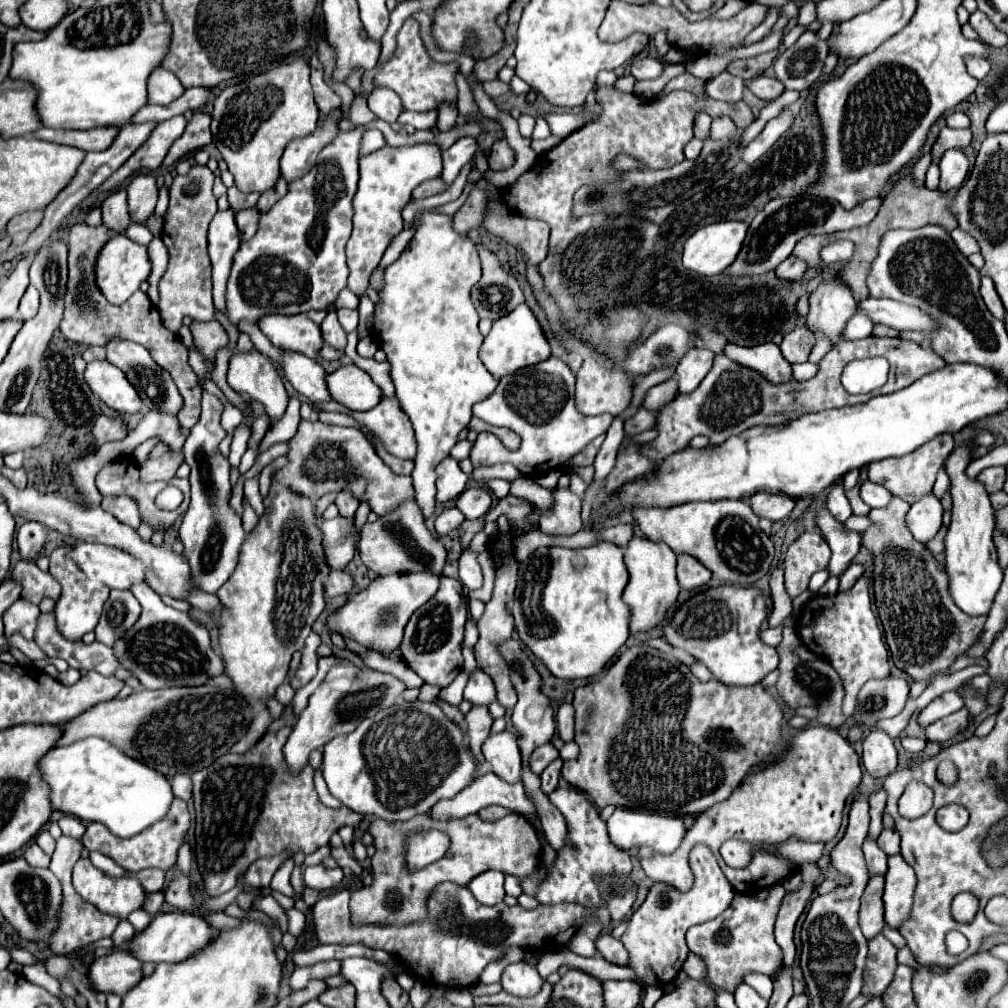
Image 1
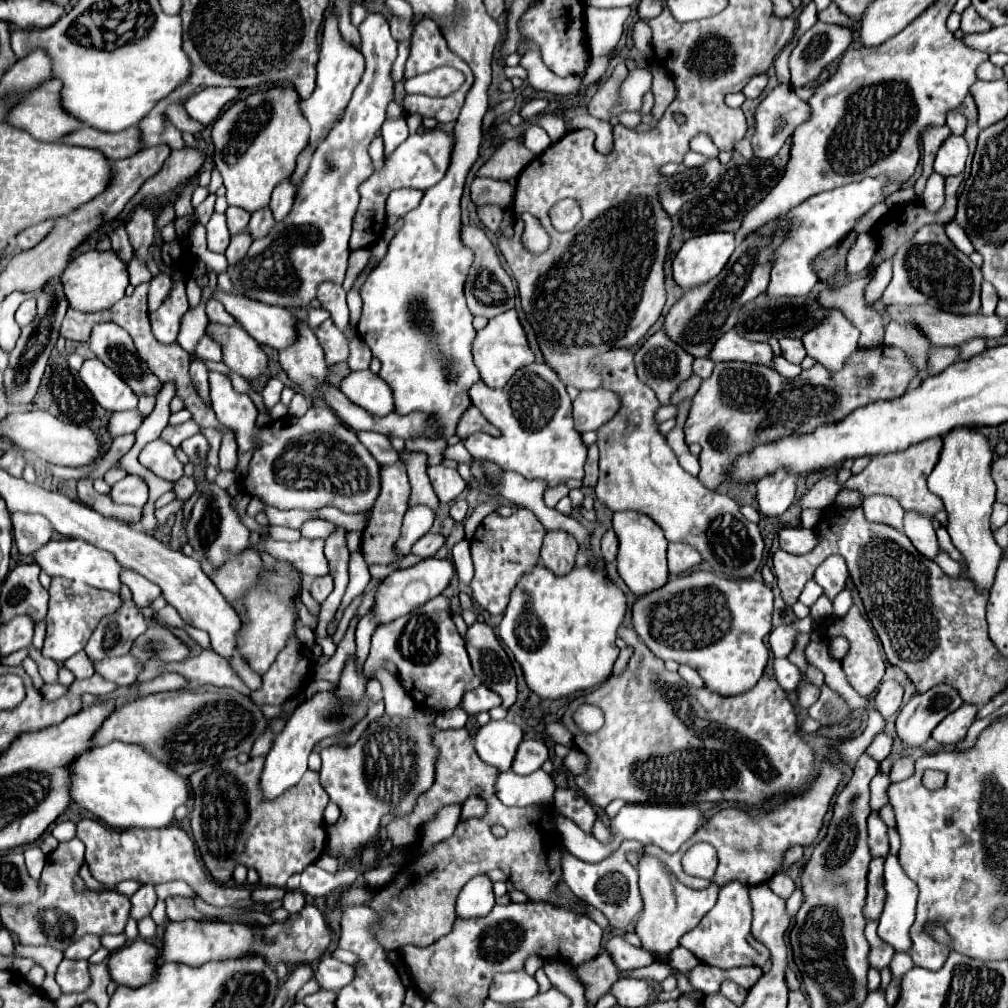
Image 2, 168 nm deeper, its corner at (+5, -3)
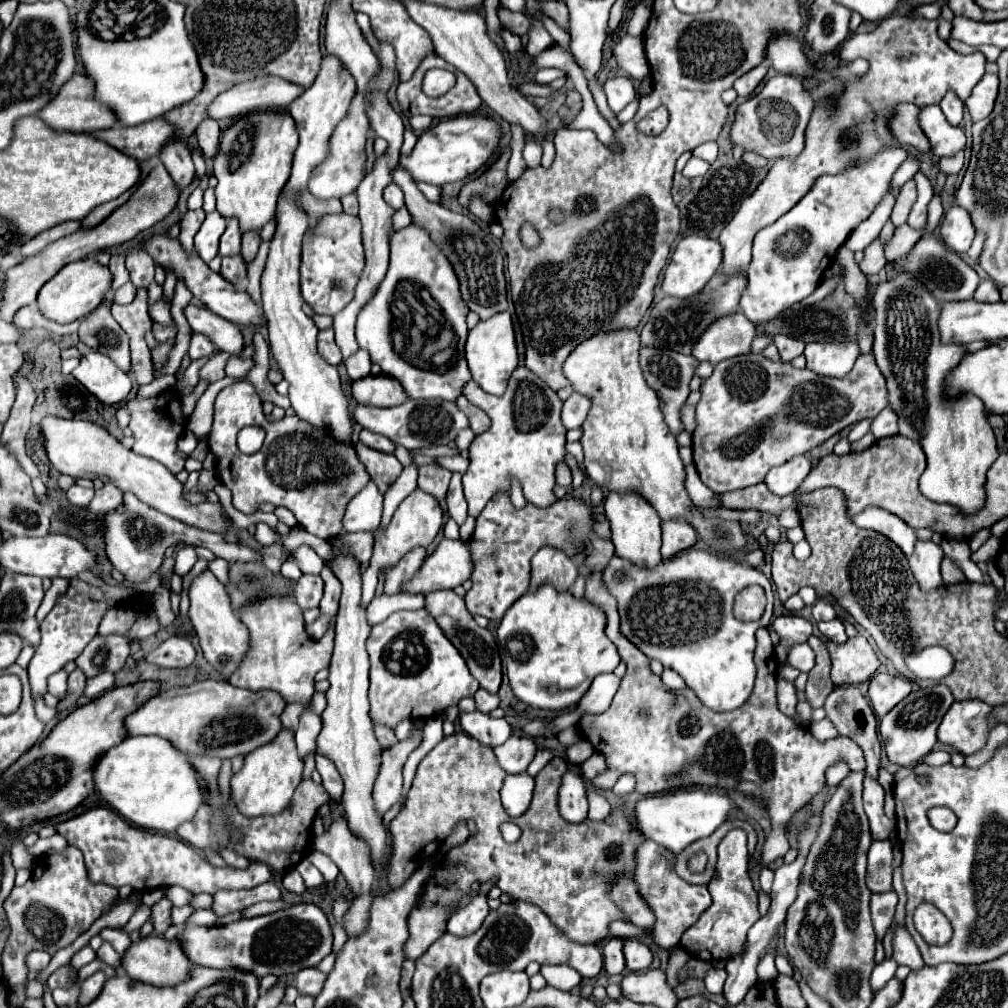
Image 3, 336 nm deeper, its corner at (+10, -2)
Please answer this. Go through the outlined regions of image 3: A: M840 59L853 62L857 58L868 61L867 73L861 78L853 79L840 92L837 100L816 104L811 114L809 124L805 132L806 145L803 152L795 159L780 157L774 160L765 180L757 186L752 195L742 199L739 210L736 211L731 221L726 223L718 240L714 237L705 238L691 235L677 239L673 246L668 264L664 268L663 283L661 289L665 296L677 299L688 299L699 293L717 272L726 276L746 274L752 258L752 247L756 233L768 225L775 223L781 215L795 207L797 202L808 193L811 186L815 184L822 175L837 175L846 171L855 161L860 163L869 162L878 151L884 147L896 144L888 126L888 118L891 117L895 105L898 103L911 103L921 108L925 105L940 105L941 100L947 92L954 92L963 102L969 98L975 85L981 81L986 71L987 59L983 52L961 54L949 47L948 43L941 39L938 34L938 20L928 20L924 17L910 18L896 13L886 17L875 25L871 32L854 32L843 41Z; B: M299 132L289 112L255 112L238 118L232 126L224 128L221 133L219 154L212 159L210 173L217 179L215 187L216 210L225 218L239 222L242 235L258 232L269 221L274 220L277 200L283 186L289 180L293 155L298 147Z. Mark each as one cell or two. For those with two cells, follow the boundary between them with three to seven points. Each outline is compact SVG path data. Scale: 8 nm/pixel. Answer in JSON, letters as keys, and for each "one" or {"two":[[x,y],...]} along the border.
{"A":{"two":[[718,240],[721,247],[721,263],[717,269],[718,271]]},"B":"one"}

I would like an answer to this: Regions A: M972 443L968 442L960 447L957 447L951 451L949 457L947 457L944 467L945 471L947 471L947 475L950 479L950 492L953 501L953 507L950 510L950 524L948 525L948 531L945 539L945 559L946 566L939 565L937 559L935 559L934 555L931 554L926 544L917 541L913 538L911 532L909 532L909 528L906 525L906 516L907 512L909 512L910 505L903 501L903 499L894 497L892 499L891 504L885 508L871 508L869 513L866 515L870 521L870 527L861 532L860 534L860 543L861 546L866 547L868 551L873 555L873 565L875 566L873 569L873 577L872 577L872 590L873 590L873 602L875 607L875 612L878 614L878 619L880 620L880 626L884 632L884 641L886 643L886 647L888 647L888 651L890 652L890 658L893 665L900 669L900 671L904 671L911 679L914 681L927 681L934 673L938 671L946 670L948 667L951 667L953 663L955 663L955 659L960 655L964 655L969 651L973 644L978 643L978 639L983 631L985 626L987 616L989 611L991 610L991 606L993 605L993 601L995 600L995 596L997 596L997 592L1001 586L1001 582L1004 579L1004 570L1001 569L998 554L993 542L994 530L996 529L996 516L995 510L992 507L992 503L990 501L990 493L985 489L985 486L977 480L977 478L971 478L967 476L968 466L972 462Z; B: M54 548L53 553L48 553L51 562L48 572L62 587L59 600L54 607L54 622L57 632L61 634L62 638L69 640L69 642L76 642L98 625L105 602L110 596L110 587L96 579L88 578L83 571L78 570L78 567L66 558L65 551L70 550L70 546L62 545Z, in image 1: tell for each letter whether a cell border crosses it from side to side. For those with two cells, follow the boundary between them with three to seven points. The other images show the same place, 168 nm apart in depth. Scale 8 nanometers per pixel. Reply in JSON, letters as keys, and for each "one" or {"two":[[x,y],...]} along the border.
{"A":{"two":[[946,566],[945,570],[949,579],[948,589],[954,602],[969,615],[987,615]]},"B":"one"}

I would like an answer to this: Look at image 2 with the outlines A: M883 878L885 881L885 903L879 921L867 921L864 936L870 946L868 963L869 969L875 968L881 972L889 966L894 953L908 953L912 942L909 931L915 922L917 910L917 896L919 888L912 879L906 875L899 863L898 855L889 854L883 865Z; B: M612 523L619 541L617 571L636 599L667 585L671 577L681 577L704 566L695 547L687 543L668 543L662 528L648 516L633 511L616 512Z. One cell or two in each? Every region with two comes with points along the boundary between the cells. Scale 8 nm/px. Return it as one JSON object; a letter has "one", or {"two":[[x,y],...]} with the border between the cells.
{"A":{"two":[[879,921],[876,926],[877,933],[895,952]]},"B":{"two":[[669,543],[666,548],[666,558],[668,571],[671,576]]}}

